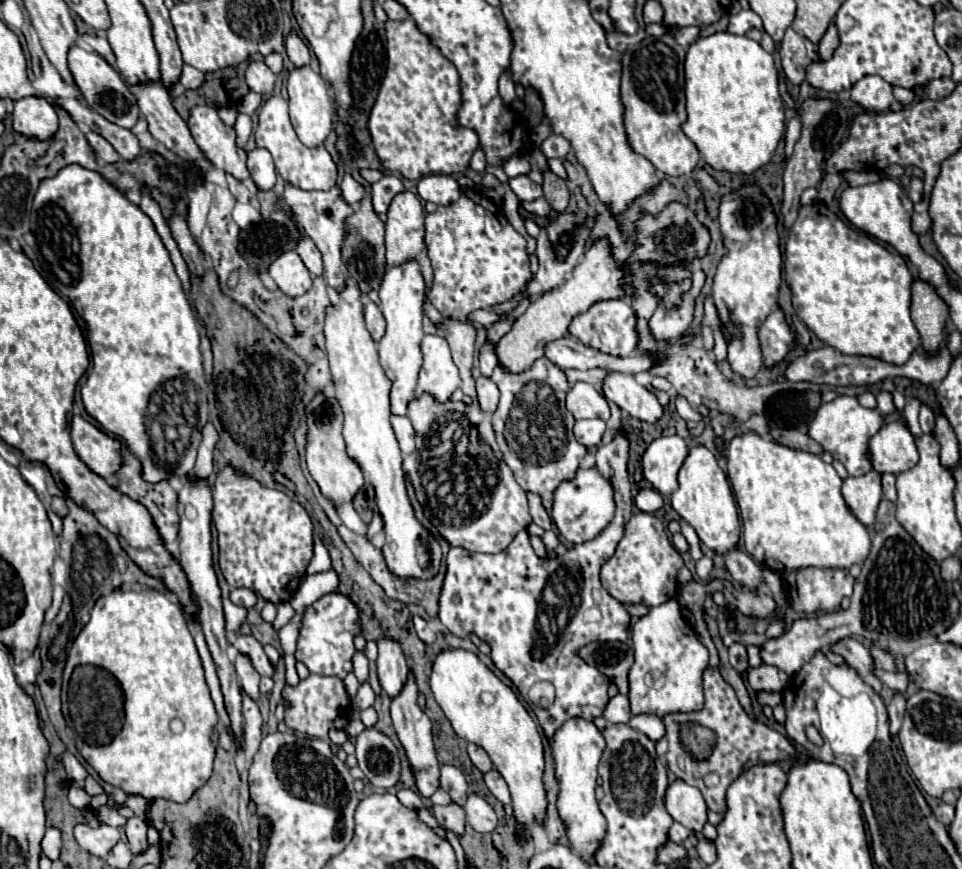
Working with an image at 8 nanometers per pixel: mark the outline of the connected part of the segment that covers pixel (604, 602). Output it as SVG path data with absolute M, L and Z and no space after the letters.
M621 431L621 433L617 433L615 437L613 437L613 441L611 443L607 443L607 445L601 445L599 447L599 451L597 451L597 469L603 473L603 477L605 479L609 479L611 481L611 485L613 485L613 491L615 491L615 503L617 503L617 511L615 511L615 517L613 517L613 521L611 521L611 525L597 537L597 539L593 539L593 541L587 541L587 543L581 543L581 545L575 545L575 547L571 547L563 557L555 557L555 559L539 559L537 555L535 555L535 551L533 551L533 547L531 547L529 533L525 531L519 531L517 535L515 535L515 539L507 545L507 549L503 549L501 553L495 553L495 555L485 555L485 553L471 553L471 551L467 551L467 549L461 549L461 547L451 547L449 549L449 555L447 555L447 573L445 573L445 579L443 579L443 587L441 587L441 595L439 595L439 613L437 613L437 617L439 617L439 621L453 633L453 635L457 635L457 637L467 637L469 633L477 633L479 635L479 639L483 639L483 641L487 641L489 643L489 647L491 647L491 657L493 657L493 663L495 663L495 667L497 669L501 669L515 685L517 685L517 689L519 689L519 693L527 699L527 691L533 687L533 683L537 683L537 681L549 681L549 683L553 683L555 685L555 707L547 707L547 709L541 709L541 707L533 707L533 713L537 715L537 719L539 719L539 723L541 723L541 727L543 727L543 733L545 733L545 737L549 739L549 743L551 743L551 739L553 739L553 735L555 735L555 731L565 723L565 721L569 721L569 719L573 719L573 717L581 717L581 719L587 719L587 721L593 721L595 717L599 717L599 715L603 715L603 711L605 711L605 707L607 707L607 703L609 703L609 695L607 695L607 687L609 687L609 679L599 671L599 669L595 669L595 667L591 667L591 665L587 665L583 659L579 659L577 657L577 649L579 647L583 647L583 645L587 645L587 643L591 643L591 641L601 641L601 643L605 643L605 641L609 641L609 643L613 643L613 641L627 641L629 639L629 613L625 611L625 607L617 601L617 599L613 599L603 587L601 587L601 581L599 581L599 569L601 569L601 565L615 553L615 547L617 547L617 543L619 543L619 539L623 537L623 527L625 527L625 523L627 523L627 519L631 519L631 515L633 515L633 497L631 497L631 481L629 481L629 473L627 473L627 461L629 461L629 437L627 437L627 433L625 431Z

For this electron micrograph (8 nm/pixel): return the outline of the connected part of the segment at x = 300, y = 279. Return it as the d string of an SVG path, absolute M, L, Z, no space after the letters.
M287 251L287 253L279 255L271 263L269 275L279 285L279 289L289 297L305 295L313 283L311 273L307 271L307 267L303 265L301 257L295 251Z

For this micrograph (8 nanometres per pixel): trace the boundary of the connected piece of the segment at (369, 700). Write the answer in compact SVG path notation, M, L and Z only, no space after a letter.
M367 681L361 683L361 687L359 687L357 695L355 695L355 703L353 703L353 707L359 709L359 711L365 711L367 707L373 705L373 701L375 701L375 693L373 693L371 685L369 685Z

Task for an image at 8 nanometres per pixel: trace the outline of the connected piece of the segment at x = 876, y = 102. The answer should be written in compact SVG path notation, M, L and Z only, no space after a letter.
M865 75L851 87L851 99L867 111L881 113L893 103L893 89L883 77Z

